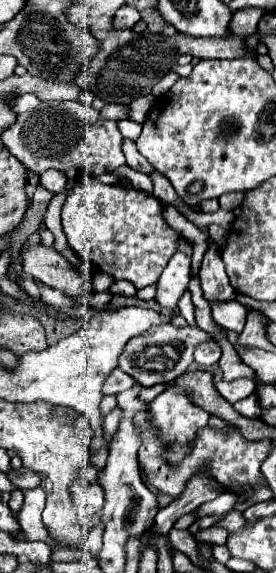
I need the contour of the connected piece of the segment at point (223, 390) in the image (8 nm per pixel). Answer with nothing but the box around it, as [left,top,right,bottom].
[215,379,255,403]

